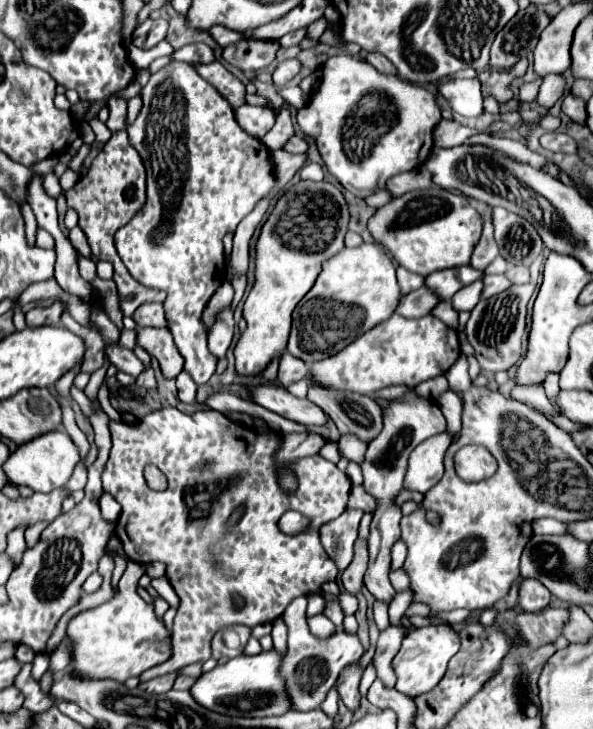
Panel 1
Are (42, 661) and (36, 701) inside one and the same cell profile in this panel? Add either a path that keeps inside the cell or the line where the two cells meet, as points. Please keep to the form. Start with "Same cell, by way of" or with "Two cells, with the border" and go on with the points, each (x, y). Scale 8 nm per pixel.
Two cells, with the border (31, 664), (31, 675), (35, 679), (37, 679), (37, 681), (39, 681)

